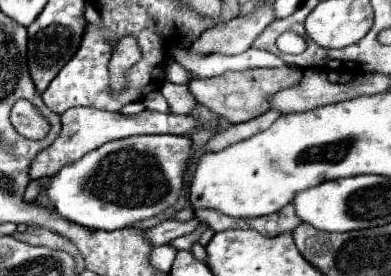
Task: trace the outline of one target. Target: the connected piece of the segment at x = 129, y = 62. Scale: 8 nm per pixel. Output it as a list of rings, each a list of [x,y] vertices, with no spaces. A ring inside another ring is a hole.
[[[123,36],[118,42],[117,48],[112,52],[109,70],[111,70],[111,88],[121,90],[123,88],[123,72],[137,64],[141,60],[141,48],[137,38]]]

